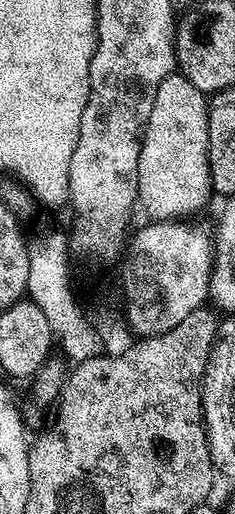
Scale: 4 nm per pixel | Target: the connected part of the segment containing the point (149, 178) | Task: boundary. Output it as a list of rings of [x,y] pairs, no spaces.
[[[181,73],[168,75],[158,85],[148,123],[144,126],[144,139],[140,142],[138,159],[138,203],[152,221],[184,221],[187,215],[200,211],[214,195],[211,165],[208,162],[208,110],[209,100]]]

